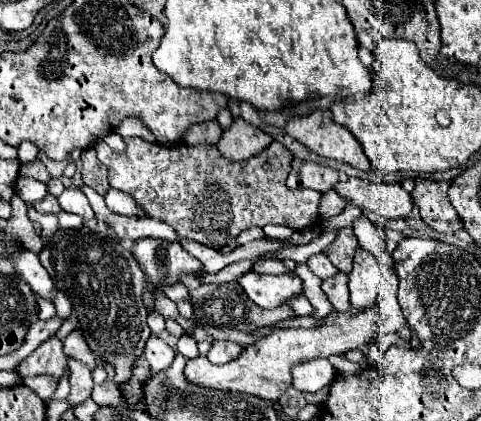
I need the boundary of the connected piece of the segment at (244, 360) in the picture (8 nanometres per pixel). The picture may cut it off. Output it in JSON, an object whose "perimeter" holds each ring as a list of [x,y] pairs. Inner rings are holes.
{"perimeter":[[[368,307],[360,313],[334,313],[326,317],[326,325],[318,329],[274,329],[270,335],[258,339],[254,345],[246,347],[234,361],[224,363],[224,365],[214,365],[208,361],[206,355],[198,355],[194,359],[186,361],[184,375],[188,381],[202,385],[202,387],[212,387],[212,389],[224,389],[224,391],[240,391],[248,395],[262,397],[266,401],[276,401],[280,399],[290,381],[290,367],[294,363],[314,359],[314,357],[330,357],[330,355],[340,355],[352,349],[362,349],[372,341],[372,337],[378,333],[378,307]]]}

